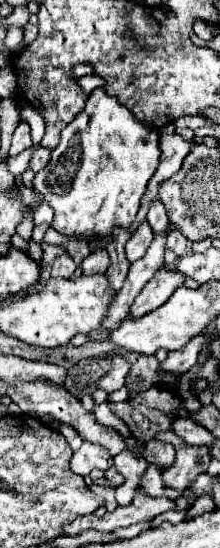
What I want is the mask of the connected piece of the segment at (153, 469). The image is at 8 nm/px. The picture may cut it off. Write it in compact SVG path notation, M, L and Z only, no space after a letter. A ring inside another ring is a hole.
M149 466L147 472L143 474L141 478L141 486L145 490L147 496L153 496L153 498L159 498L159 496L169 496L175 500L175 492L171 490L165 490L163 488L163 480L161 480L161 470L157 466Z

